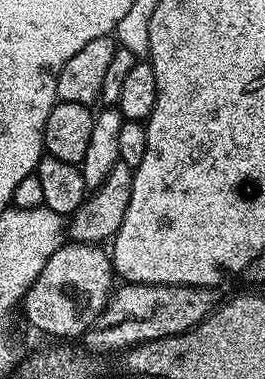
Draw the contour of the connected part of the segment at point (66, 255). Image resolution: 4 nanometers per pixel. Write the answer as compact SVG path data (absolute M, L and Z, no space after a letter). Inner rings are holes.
M70 241L64 243L44 263L44 271L32 283L32 287L24 298L24 309L26 305L26 321L34 329L39 329L42 333L47 333L50 337L62 337L58 339L74 339L70 337L81 338L86 330L93 325L96 318L106 310L106 304L111 293L116 288L116 274L114 271L114 262L111 254L106 253L101 244L89 245L79 241Z

